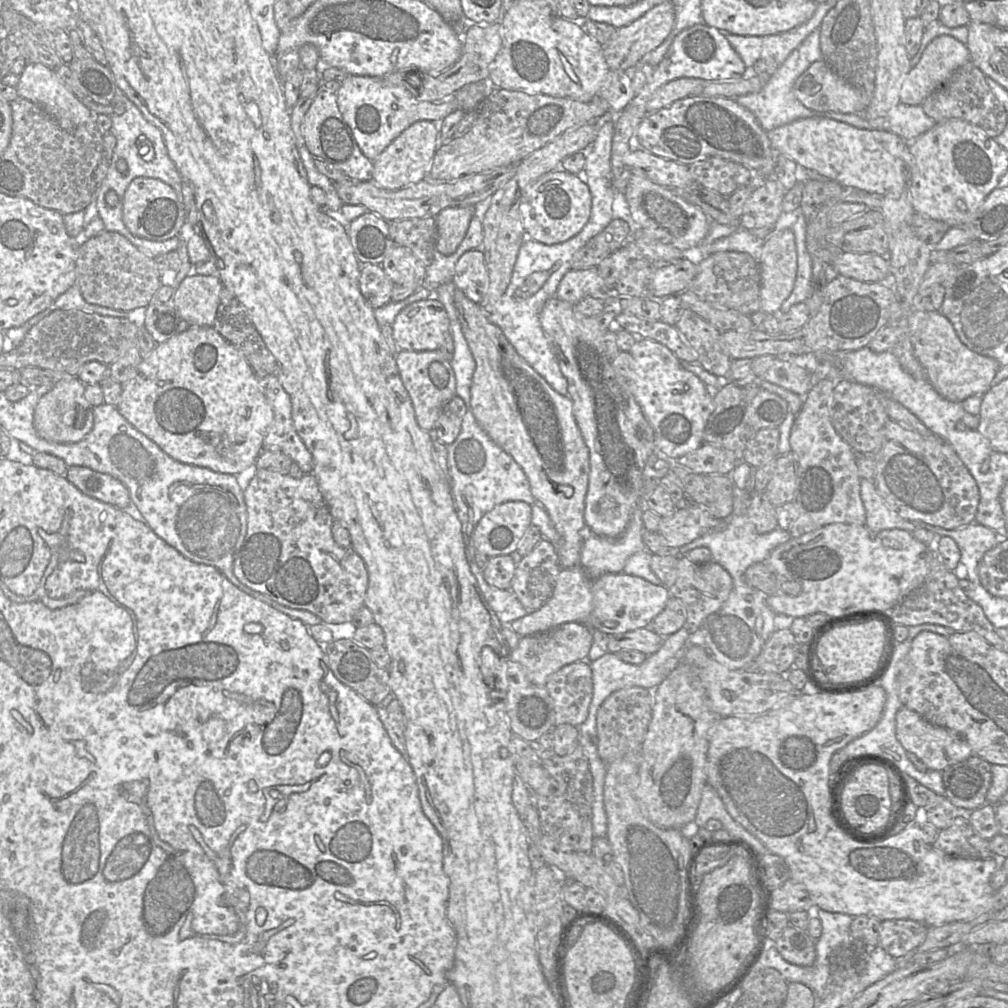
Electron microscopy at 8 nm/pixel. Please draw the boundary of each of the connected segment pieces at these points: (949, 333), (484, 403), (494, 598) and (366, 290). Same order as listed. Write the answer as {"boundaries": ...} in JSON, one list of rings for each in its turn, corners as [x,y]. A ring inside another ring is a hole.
{"boundaries":[[[[939,311],[924,312],[915,335],[913,347],[916,358],[926,371],[927,380],[945,399],[962,402],[973,395],[984,395],[1000,369],[997,360],[977,354],[968,349],[959,339],[953,325]]],[[[455,288],[454,304],[463,335],[475,360],[475,371],[470,389],[469,408],[478,424],[489,437],[521,466],[531,487],[536,503],[548,513],[559,534],[557,554],[561,568],[580,565],[581,551],[588,531],[584,520],[585,498],[589,484],[589,449],[573,415],[573,402],[562,395],[521,357],[502,330],[488,320],[487,312]]],[[[484,576],[483,581],[484,583],[480,586],[481,591],[502,624],[509,625],[529,614],[529,611],[521,604],[513,591],[489,585]]],[[[366,264],[361,266],[359,286],[364,299],[375,310],[391,301],[395,285],[381,265]]]]}

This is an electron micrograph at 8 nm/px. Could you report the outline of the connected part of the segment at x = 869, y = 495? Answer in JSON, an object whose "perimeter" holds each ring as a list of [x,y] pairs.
{"perimeter":[[[861,479],[860,496],[866,511],[865,526],[871,531],[900,529],[913,532],[918,529],[912,521],[901,518],[885,504],[883,498],[877,492],[874,481]]]}

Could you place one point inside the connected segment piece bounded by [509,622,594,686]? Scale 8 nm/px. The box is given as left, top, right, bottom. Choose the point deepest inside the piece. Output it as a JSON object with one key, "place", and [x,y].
{"place":[541,655]}

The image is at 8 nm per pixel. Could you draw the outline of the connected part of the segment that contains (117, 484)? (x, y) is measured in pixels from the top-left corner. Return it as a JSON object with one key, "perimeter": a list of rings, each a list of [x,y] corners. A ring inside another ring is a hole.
{"perimeter":[[[72,466],[65,477],[83,494],[100,502],[122,510],[132,502],[127,487],[111,475],[85,466]]]}

